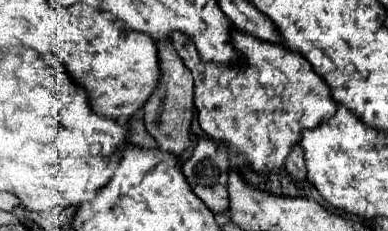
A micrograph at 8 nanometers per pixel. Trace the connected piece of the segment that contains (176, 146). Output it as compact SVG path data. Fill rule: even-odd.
M158 43L158 49L162 63L162 83L158 83L158 91L154 91L152 99L144 107L144 125L146 131L156 139L158 149L170 151L180 159L182 153L190 147L190 121L194 115L192 75L174 51L174 47L162 47L162 43Z

